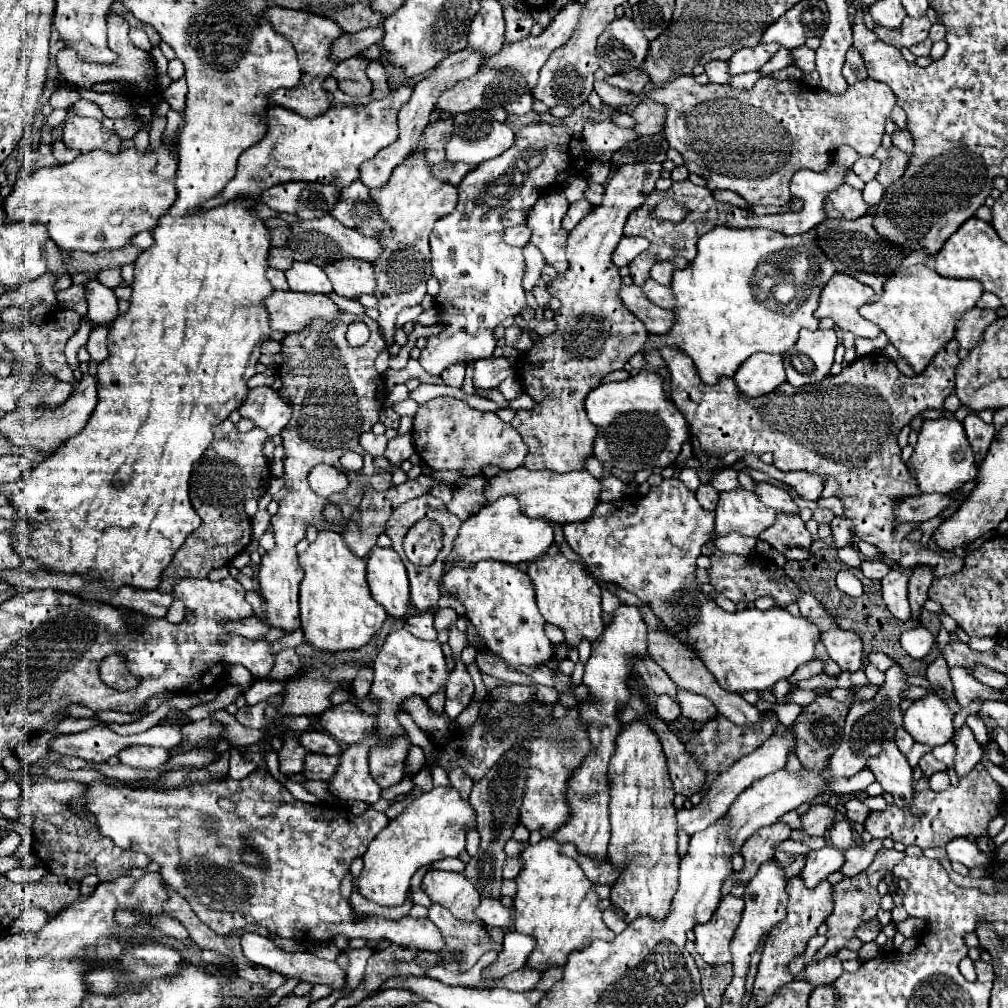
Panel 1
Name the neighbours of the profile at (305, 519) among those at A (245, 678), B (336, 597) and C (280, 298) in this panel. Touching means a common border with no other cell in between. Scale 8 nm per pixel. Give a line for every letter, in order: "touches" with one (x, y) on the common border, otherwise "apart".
A: apart
B: touches (298, 589)
C: touches (315, 320)

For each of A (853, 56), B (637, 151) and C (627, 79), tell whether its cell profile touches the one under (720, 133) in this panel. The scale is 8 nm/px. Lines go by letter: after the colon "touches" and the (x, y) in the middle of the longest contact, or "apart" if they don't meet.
A: touches (859, 81)
B: touches (666, 139)
C: touches (625, 89)

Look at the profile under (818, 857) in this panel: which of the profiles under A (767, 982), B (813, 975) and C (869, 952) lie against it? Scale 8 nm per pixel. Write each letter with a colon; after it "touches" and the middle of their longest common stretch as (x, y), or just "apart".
A: touches (807, 885)
B: apart
C: apart

